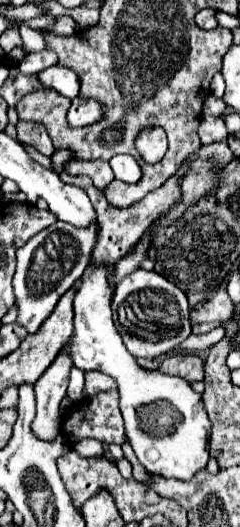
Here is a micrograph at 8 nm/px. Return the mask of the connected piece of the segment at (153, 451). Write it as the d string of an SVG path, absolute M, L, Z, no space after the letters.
M93 257L89 259L81 287L73 301L75 333L71 337L69 357L73 365L83 371L95 369L115 379L119 391L119 409L125 421L125 435L141 465L153 475L189 481L199 469L207 467L211 421L203 407L201 395L197 395L185 379L165 375L161 371L147 371L125 349L111 319L113 271L115 263L97 261Z

